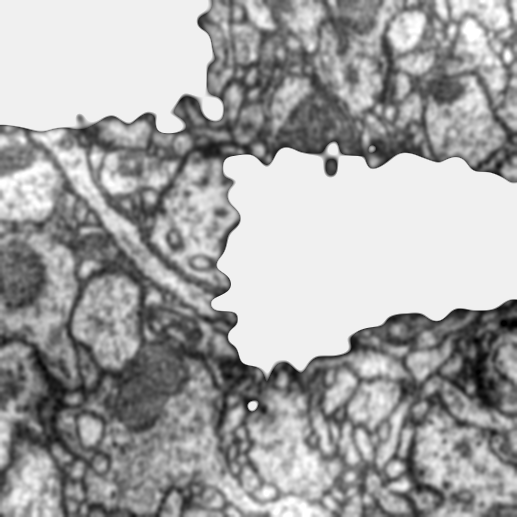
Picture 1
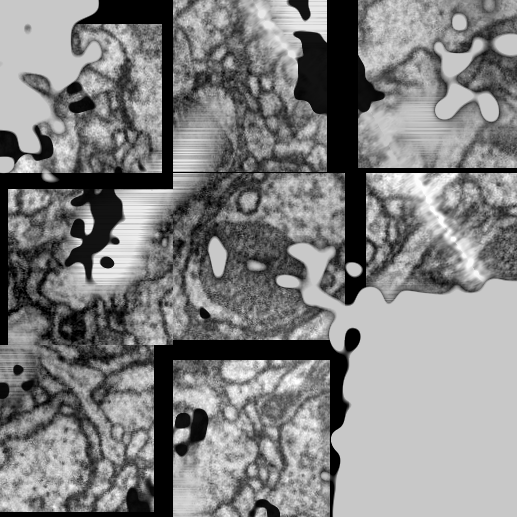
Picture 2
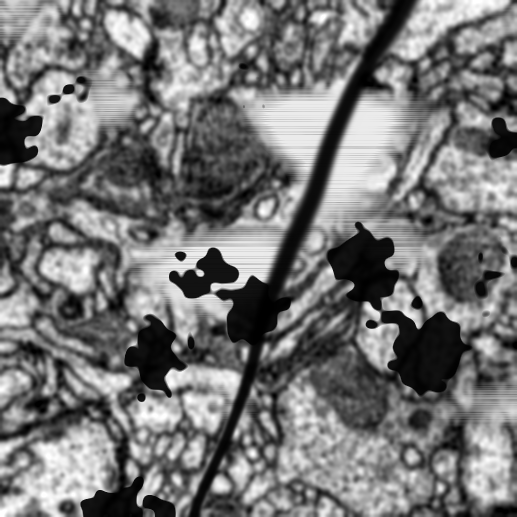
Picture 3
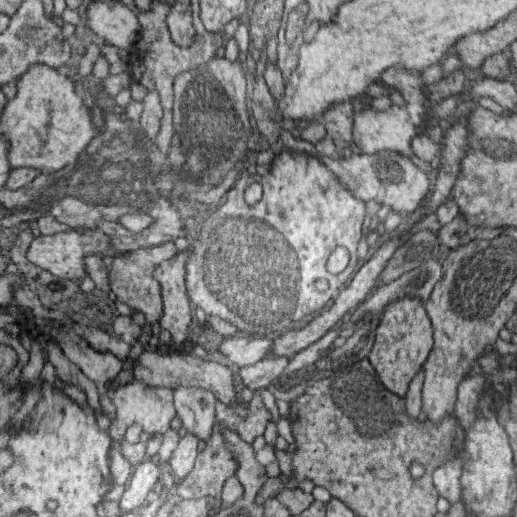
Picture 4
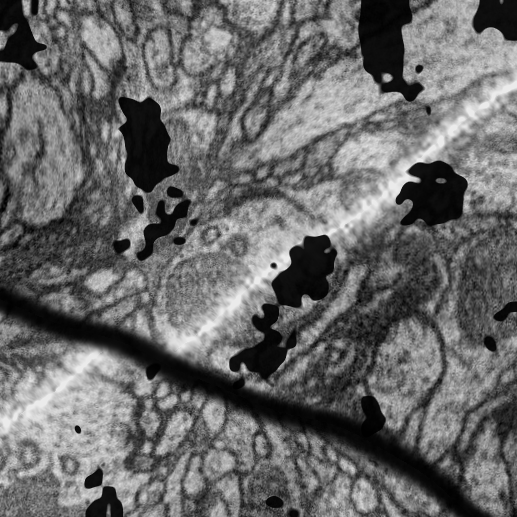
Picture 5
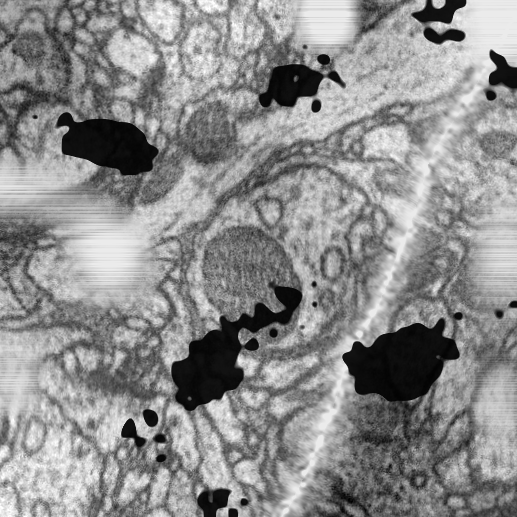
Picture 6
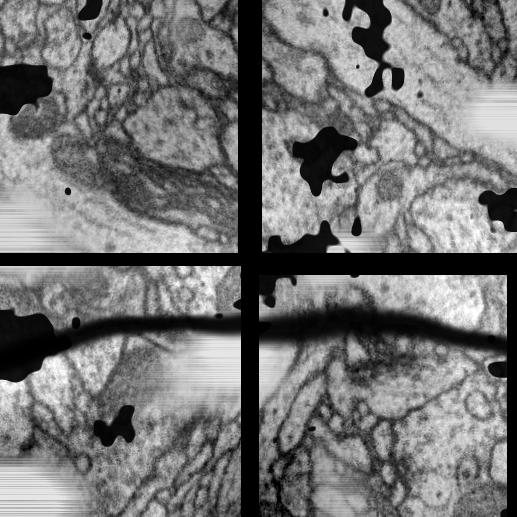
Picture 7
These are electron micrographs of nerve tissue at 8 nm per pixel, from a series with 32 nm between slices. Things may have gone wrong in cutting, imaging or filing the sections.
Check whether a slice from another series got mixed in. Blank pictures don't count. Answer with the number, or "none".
none

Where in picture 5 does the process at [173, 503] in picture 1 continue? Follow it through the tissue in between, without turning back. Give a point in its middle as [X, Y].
[365, 497]

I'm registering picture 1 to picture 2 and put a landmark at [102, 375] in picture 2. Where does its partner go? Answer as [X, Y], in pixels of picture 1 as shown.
[402, 360]

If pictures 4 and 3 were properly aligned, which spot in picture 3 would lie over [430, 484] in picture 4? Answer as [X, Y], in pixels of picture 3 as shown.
[427, 470]

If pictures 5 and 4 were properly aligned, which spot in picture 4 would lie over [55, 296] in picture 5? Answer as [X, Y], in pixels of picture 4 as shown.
[86, 230]

